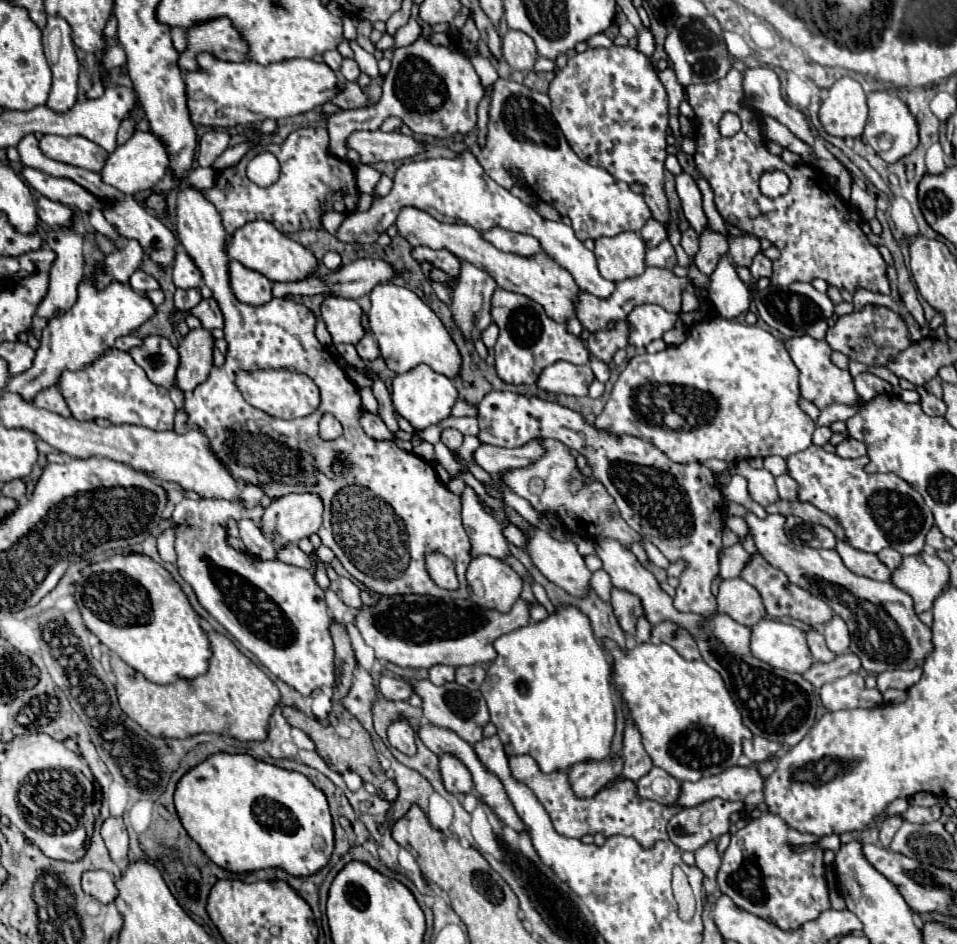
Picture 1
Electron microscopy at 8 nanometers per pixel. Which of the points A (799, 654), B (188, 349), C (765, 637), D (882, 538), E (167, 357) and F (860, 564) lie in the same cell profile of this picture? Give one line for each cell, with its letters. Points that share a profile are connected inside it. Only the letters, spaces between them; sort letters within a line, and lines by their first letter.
A C
B
D
E
F

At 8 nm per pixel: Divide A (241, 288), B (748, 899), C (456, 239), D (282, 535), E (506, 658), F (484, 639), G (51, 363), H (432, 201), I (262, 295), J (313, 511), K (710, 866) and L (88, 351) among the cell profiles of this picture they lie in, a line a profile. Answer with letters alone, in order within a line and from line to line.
A I
B
C
D J
E
F
G L
H
K

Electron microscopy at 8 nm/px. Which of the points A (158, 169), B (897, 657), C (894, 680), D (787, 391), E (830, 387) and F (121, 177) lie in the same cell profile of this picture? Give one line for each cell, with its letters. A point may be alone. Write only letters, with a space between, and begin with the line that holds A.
A F
B
C
D
E

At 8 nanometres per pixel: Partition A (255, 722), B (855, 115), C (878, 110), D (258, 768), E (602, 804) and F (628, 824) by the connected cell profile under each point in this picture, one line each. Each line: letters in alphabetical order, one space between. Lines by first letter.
A
B
C
D
E F

